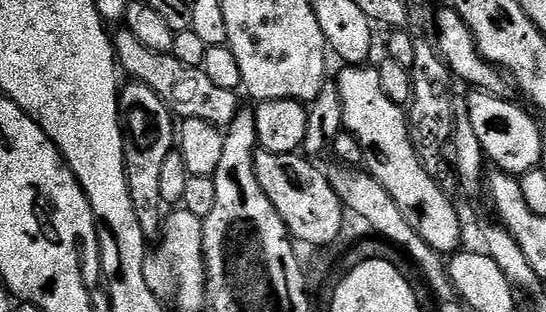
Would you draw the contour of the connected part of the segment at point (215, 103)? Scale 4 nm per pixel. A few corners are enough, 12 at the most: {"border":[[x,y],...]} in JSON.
{"border":[[126,28],[119,69],[153,88],[175,117],[226,128],[235,91],[202,68],[150,52]]}

